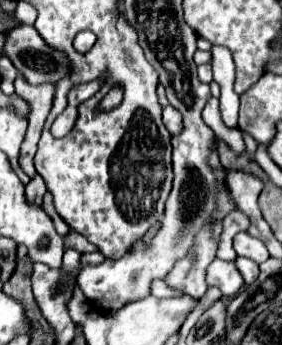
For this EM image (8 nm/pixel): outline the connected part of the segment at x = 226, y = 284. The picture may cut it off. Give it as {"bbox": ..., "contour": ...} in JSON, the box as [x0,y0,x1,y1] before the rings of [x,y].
{"bbox":[207,258,243,298],"contour":[[[215,258],[207,266],[207,284],[219,288],[225,298],[233,298],[241,290],[243,278],[241,278],[235,262]]]}

